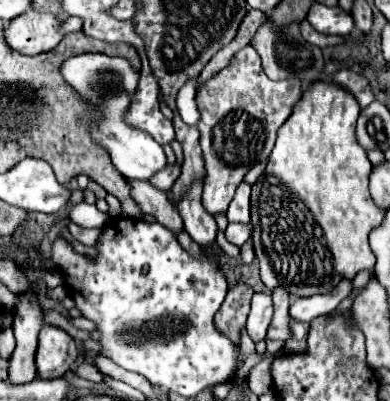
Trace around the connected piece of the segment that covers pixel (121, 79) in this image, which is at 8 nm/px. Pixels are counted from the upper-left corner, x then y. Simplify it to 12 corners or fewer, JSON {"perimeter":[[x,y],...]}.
{"perimeter":[[79,54],[61,74],[101,120],[91,136],[125,178],[167,166],[149,134],[123,122],[139,74],[125,58]]}

